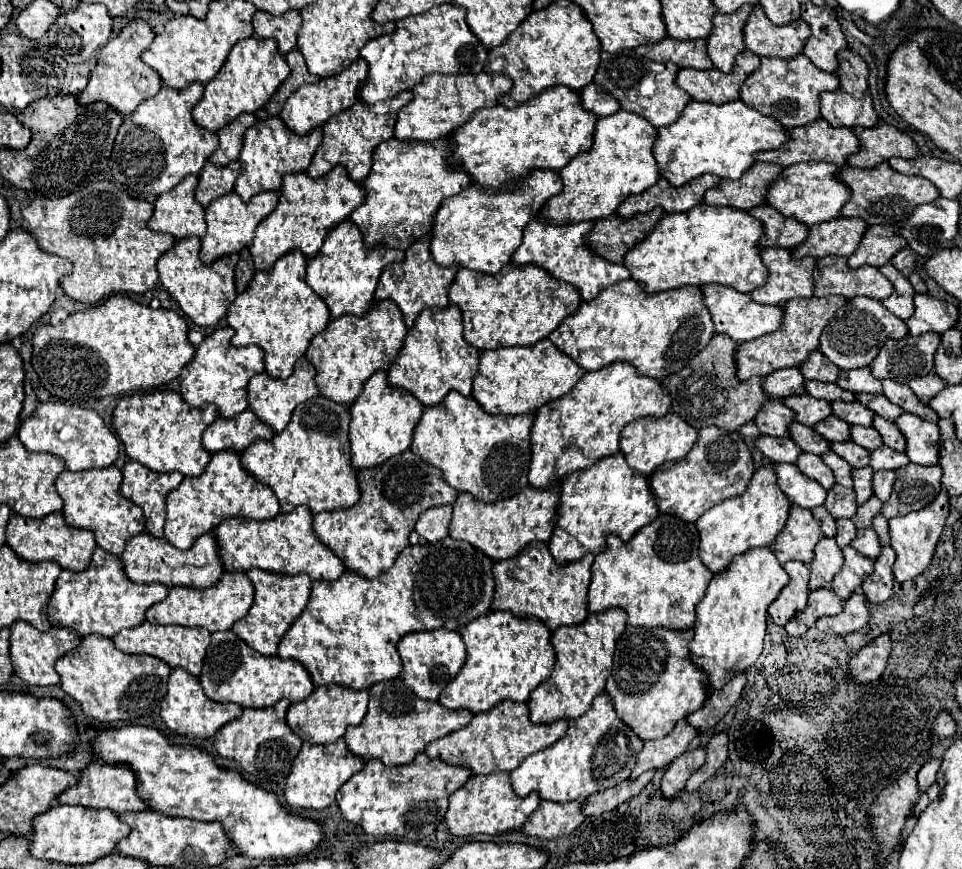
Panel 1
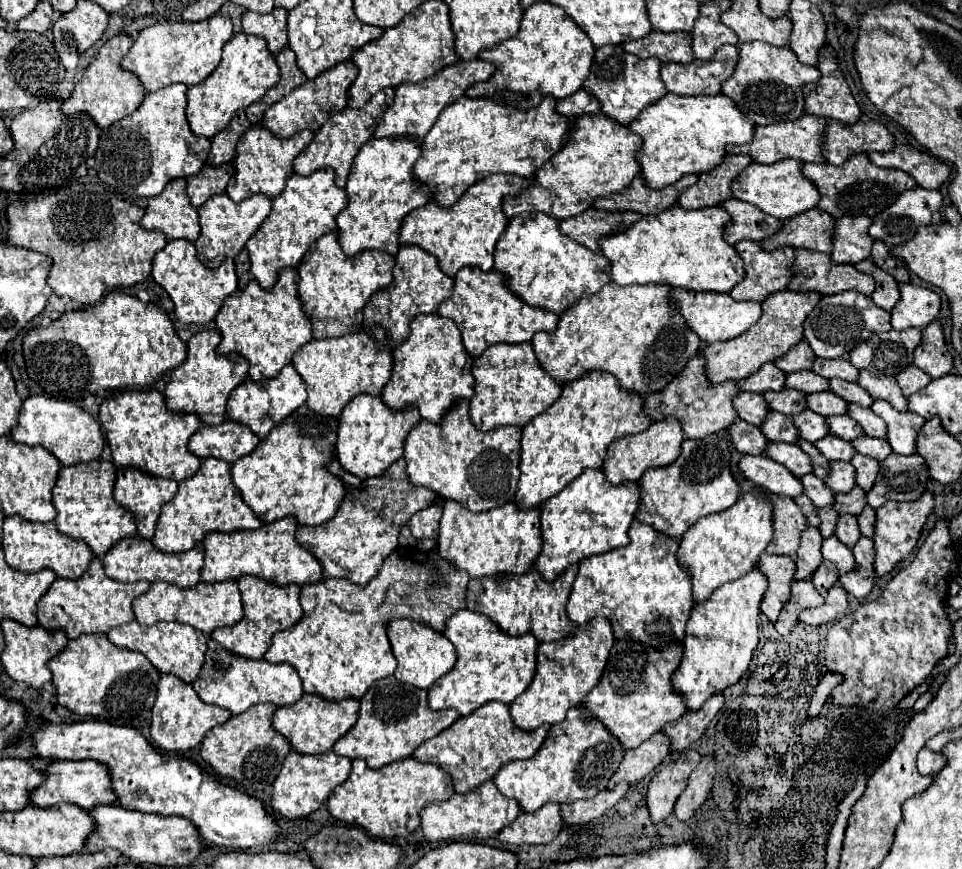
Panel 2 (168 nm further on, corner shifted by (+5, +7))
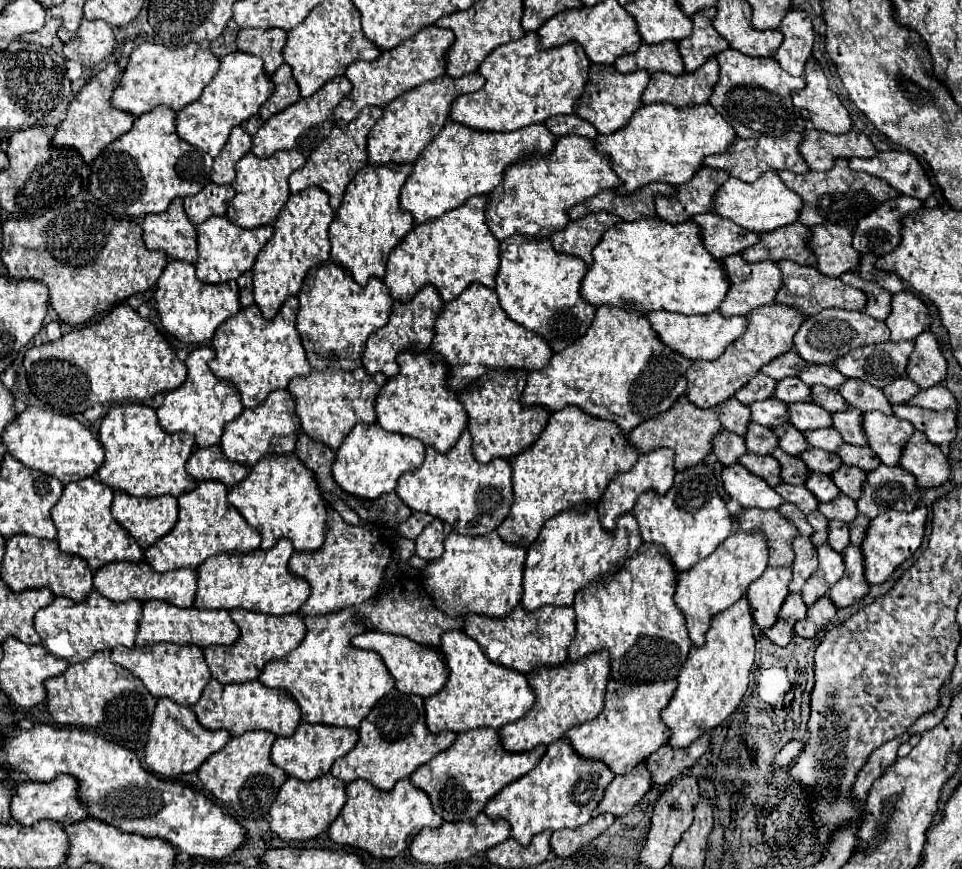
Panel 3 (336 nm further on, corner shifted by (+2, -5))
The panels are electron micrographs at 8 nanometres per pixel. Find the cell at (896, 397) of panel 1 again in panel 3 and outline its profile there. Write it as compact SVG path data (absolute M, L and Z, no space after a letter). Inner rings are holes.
M845 380L843 386L835 388L843 400L861 410L861 412L869 412L869 410L877 410L883 414L891 416L891 404L887 402L887 398L883 398L883 390L871 386L869 382L859 382L859 380Z

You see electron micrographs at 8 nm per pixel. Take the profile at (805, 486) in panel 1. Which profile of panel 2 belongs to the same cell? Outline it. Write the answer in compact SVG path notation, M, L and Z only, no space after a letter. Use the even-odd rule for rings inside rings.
M742 456L738 466L754 486L764 488L768 494L796 498L804 492L800 478L796 478L784 464L774 462L770 456Z

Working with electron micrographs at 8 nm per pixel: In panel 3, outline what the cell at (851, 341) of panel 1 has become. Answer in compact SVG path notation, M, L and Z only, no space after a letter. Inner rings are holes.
M821 310L819 314L813 314L805 318L799 332L793 336L795 352L811 364L833 364L835 358L847 354L853 348L887 342L889 330L881 320L871 318L865 312L849 312L849 310Z

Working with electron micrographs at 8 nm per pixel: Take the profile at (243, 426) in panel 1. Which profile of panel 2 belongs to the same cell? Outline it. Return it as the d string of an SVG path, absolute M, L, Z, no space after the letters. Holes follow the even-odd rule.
M222 422L218 426L204 424L188 442L188 450L198 458L220 458L226 462L236 462L244 454L250 454L258 446L258 436L240 422Z

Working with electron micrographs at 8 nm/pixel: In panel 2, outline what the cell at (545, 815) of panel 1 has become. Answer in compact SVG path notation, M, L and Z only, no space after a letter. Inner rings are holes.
M548 802L532 814L520 814L510 826L506 826L498 840L508 844L546 844L562 830L560 804Z

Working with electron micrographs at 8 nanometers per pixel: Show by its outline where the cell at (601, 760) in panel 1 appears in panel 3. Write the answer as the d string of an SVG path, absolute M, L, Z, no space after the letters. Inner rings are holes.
M561 738L547 746L545 756L531 774L519 778L519 782L511 782L507 790L501 790L491 802L487 802L483 812L491 820L507 820L511 824L511 838L521 846L529 846L531 838L545 830L573 830L587 824L599 798L603 798L603 790L613 778L615 776L609 774L607 766L579 758L569 742Z

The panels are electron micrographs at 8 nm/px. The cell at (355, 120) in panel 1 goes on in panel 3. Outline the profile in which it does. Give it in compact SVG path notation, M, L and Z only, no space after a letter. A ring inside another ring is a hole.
M363 108L361 114L351 120L351 124L347 126L335 126L331 130L331 134L319 144L319 148L315 148L311 152L311 156L307 158L305 166L295 170L289 178L289 190L291 194L297 194L301 190L307 190L311 186L317 186L321 188L323 192L329 194L331 198L331 208L333 210L339 210L341 206L341 200L343 200L343 192L347 188L347 184L351 182L351 178L363 168L367 166L367 134L371 130L371 126L375 124L375 120L381 116L381 110L379 108Z

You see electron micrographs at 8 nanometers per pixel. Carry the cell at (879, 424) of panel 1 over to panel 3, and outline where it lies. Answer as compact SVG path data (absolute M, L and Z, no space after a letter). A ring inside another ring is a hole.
M847 408L843 412L833 412L831 420L833 420L833 428L841 434L841 438L847 444L855 444L855 446L867 446L867 440L863 438L863 428L861 428L861 410L855 408Z

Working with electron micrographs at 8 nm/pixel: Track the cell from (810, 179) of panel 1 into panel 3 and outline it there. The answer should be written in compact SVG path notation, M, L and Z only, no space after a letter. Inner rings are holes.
M763 172L761 178L757 178L751 184L739 182L737 178L729 178L727 182L723 182L723 186L719 186L719 190L713 196L711 212L719 218L735 222L745 230L761 234L795 222L799 214L799 206L801 206L801 198L783 186L777 172Z

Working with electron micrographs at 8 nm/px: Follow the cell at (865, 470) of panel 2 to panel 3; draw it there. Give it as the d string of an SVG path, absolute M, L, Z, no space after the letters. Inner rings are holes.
M841 464L839 470L835 470L835 472L831 474L833 484L835 484L843 494L847 494L847 496L853 498L853 500L857 500L859 494L861 494L863 478L865 478L865 472L863 472L863 470L859 470L857 466L847 466L847 464Z

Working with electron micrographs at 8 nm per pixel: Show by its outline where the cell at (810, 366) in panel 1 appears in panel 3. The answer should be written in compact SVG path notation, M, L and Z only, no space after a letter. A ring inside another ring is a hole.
M789 350L777 358L773 358L769 364L765 364L761 368L763 374L771 376L773 380L779 380L779 378L787 378L787 376L797 376L799 370L803 370L803 358L799 358L799 354L795 354L795 350Z

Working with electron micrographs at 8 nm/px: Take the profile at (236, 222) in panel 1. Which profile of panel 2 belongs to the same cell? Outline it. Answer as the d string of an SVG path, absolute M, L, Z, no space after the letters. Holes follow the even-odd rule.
M216 194L208 198L198 208L202 232L200 232L200 238L194 242L194 246L198 250L200 262L206 264L208 268L216 268L224 258L234 258L246 246L248 238L264 222L264 218L270 214L270 206L272 206L272 200L264 194L254 194L242 202L232 202L226 194Z

